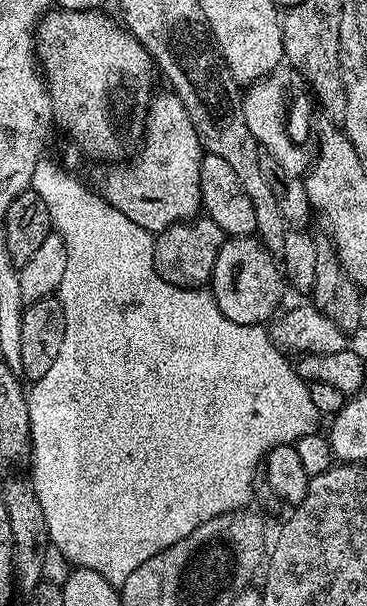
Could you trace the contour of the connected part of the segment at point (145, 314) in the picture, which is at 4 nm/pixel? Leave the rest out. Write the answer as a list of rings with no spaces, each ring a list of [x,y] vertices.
[[[41,158],[38,166],[34,166],[31,191],[38,193],[42,198],[42,202],[46,202],[46,210],[50,210],[50,218],[52,219],[55,235],[62,238],[64,249],[66,250],[66,270],[62,274],[62,282],[58,289],[58,299],[62,306],[62,314],[64,315],[64,333],[62,334],[62,347],[58,349],[58,358],[54,358],[54,363],[51,364],[50,370],[46,370],[46,374],[42,374],[42,378],[31,385],[32,392],[30,390],[30,403],[28,405],[29,434],[31,436],[30,463],[32,462],[30,483],[36,492],[36,498],[39,506],[42,508],[42,514],[46,514],[46,530],[48,531],[51,547],[55,551],[57,548],[69,560],[69,565],[85,568],[86,570],[94,570],[94,574],[102,574],[102,578],[106,578],[106,582],[119,586],[126,582],[126,578],[130,578],[130,574],[134,574],[134,570],[138,566],[142,566],[142,562],[154,558],[154,554],[174,546],[174,542],[182,542],[182,538],[186,538],[186,534],[194,534],[194,530],[198,530],[198,526],[202,526],[202,522],[210,522],[210,518],[218,518],[227,512],[239,512],[247,509],[249,507],[248,499],[252,496],[252,483],[255,482],[256,476],[258,480],[258,469],[261,467],[262,458],[267,456],[268,451],[276,447],[277,444],[295,445],[298,438],[317,431],[321,427],[319,424],[322,423],[322,417],[318,406],[314,406],[314,402],[310,402],[308,381],[303,380],[298,375],[293,361],[281,349],[276,347],[276,342],[272,339],[269,329],[265,325],[230,322],[230,318],[226,318],[222,314],[222,310],[218,310],[218,302],[213,298],[211,291],[207,287],[179,288],[170,282],[166,282],[160,277],[158,270],[154,266],[153,233],[147,232],[142,226],[138,226],[136,222],[130,222],[124,214],[114,210],[114,206],[110,206],[103,200],[103,197],[97,191],[92,189],[91,192],[78,177],[71,176],[66,169],[59,168],[54,161],[48,159]]]

